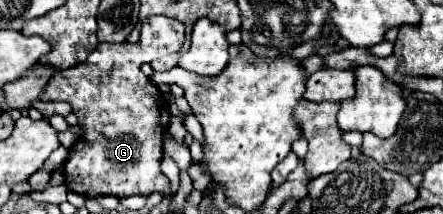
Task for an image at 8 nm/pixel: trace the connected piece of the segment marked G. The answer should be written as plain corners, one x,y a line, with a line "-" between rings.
148,16
142,24
138,44
114,44
116,64
112,70
96,74
98,66
78,64
68,70
56,72
40,94
42,102
68,102
72,112
78,116
82,134
70,148
64,162
62,174
64,184
72,192
96,192
82,196
104,196
104,194
126,194
126,196
148,196
159,191
171,198
170,180
160,172
164,156
162,136
170,122
170,106
164,94
150,78
140,70
142,64
152,62
164,52
174,54
184,44
184,26
168,16

